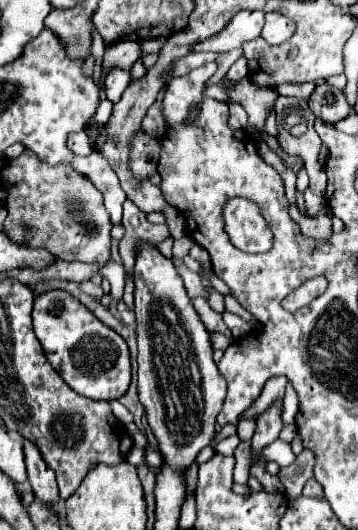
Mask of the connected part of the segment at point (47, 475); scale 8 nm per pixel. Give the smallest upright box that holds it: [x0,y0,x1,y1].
[24,439,60,505]

